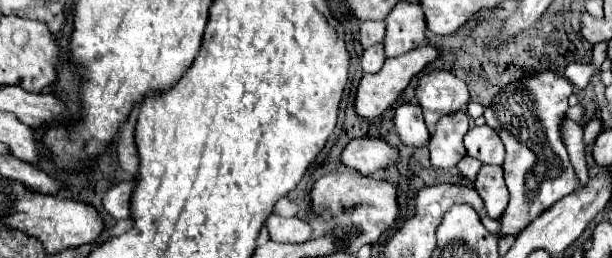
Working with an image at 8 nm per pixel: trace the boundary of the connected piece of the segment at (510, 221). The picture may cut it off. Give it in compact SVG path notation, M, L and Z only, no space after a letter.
M545 71L507 85L485 109L483 117L487 119L487 125L499 133L505 145L503 171L511 201L499 219L503 235L523 231L541 211L549 209L561 197L573 193L579 185L559 133L559 123L565 117L569 107L567 99L571 93L573 85L565 77Z

